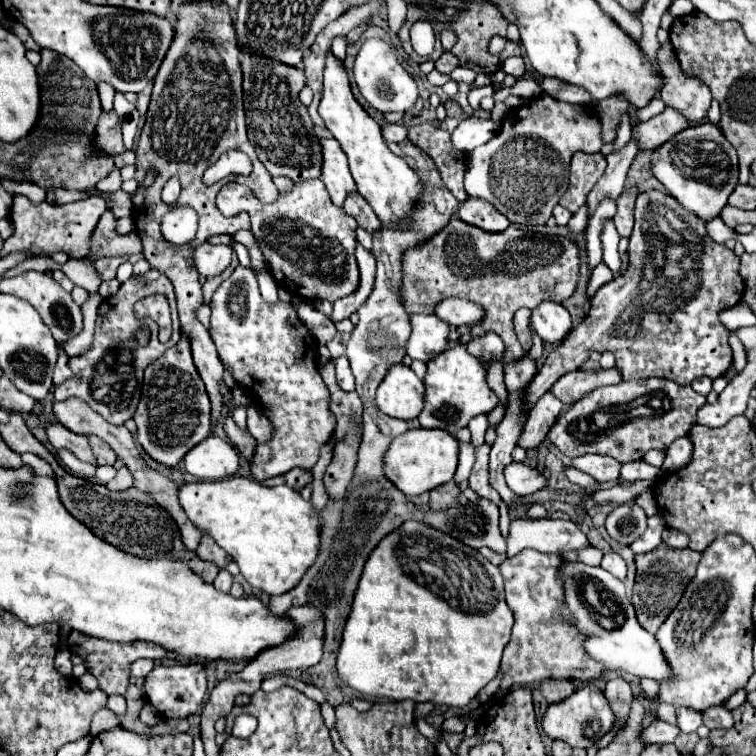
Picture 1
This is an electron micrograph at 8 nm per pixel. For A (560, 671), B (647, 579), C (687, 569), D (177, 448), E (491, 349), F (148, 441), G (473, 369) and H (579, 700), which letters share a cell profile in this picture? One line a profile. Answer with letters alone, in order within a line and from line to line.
A
B C
D F
E
G
H

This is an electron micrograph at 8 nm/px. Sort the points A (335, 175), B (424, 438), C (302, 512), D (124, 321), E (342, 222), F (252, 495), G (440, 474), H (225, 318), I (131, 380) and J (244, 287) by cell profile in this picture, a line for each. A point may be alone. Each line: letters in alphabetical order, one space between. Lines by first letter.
A
B G
C F
D I
E
H J

